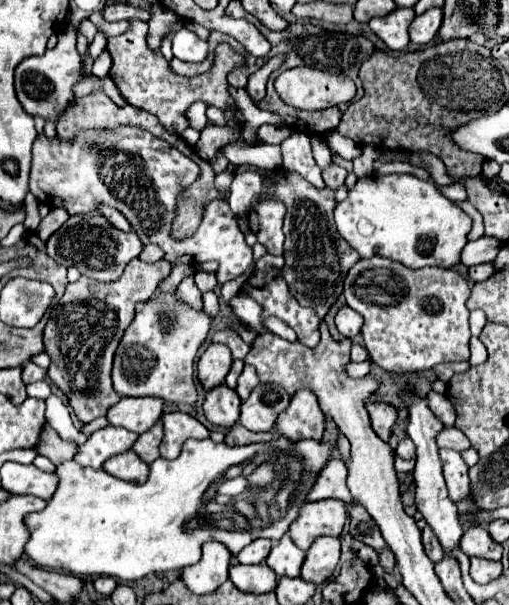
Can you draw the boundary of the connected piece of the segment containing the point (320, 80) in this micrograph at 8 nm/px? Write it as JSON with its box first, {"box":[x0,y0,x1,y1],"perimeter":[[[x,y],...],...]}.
{"box":[275,65,355,111],"perimeter":[[[301,65],[301,67],[293,67],[283,71],[277,79],[275,79],[275,91],[279,97],[288,105],[298,109],[309,109],[309,111],[317,111],[317,109],[327,109],[339,103],[349,103],[355,95],[355,83],[347,77],[341,75],[329,75],[323,73],[319,69]]]}

